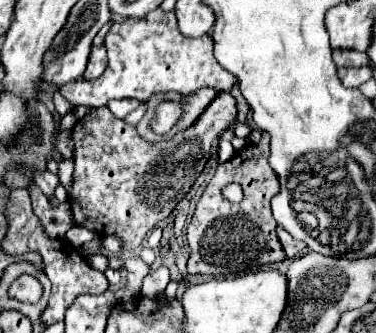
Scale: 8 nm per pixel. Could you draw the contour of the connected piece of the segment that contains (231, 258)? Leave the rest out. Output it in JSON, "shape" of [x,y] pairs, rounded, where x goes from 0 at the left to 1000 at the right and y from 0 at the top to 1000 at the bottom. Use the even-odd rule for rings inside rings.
{"shape":[[[694,399],[694,423],[684,435],[657,435],[646,447],[636,447],[609,483],[588,489],[566,526],[566,538],[556,544],[556,556],[545,562],[529,610],[524,610],[524,628],[519,628],[519,646],[497,682],[497,724],[503,724],[503,742],[508,742],[508,766],[503,766],[503,790],[497,790],[497,808],[503,808],[503,826],[593,826],[593,832],[636,832],[636,826],[652,826],[652,820],[673,820],[684,814],[694,796],[715,796],[715,790],[742,790],[753,784],[763,766],[737,718],[737,700],[731,700],[731,658],[721,646],[721,592],[737,586],[742,574],[742,544],[737,544],[737,526],[726,520],[726,508],[715,502],[710,489],[710,471],[715,471],[715,399]],[[604,550],[636,550],[641,568],[646,568],[646,598],[641,610],[609,610],[593,586],[588,586],[588,568],[604,556]]]}

